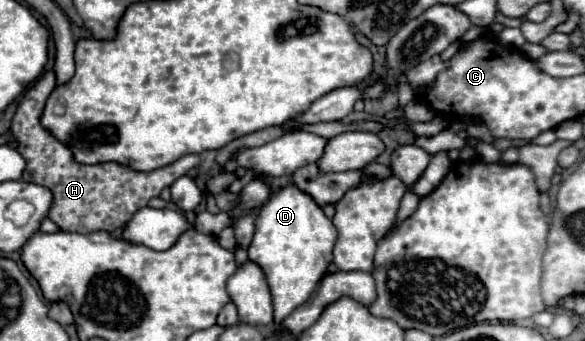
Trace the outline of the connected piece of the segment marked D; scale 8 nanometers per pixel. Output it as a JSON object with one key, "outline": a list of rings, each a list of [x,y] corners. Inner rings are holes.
{"outline":[[[286,186],[276,192],[258,212],[256,234],[248,248],[248,256],[258,264],[268,280],[274,306],[274,324],[282,320],[300,304],[304,304],[332,262],[332,248],[336,244],[336,228],[326,218],[322,208],[296,186]]]}

